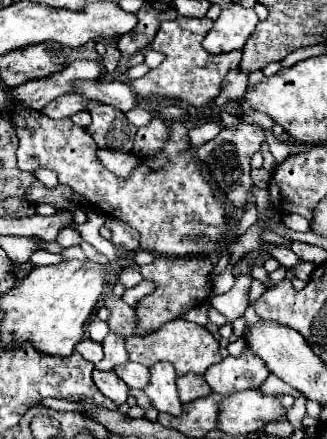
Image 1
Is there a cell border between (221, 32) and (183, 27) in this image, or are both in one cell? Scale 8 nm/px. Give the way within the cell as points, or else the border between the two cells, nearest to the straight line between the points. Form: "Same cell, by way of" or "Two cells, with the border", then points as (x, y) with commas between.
Two cells, with the border (213, 21), (213, 26), (210, 31), (207, 31), (202, 46), (210, 54), (223, 54), (236, 50), (242, 51)

